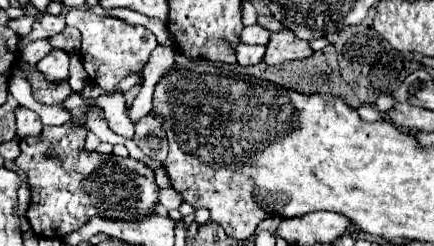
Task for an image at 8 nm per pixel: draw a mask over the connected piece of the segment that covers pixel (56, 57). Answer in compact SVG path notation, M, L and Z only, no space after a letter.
M52 48L48 56L38 62L38 70L50 80L66 80L68 78L68 52Z

